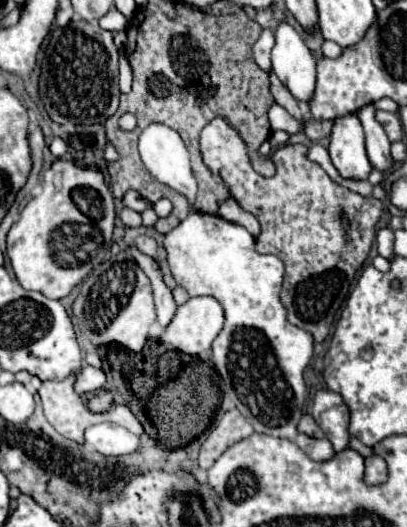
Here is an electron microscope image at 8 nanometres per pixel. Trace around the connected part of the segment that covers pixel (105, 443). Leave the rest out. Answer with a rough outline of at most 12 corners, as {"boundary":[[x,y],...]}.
{"boundary":[[111,422],[87,428],[85,442],[103,456],[139,448],[135,434]]}

